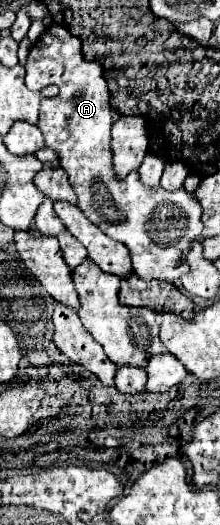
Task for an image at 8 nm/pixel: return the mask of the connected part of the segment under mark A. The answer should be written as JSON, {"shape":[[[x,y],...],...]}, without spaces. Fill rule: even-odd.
{"shape":[[[49,25],[47,31],[33,43],[27,57],[25,85],[41,89],[57,85],[59,95],[41,101],[37,127],[45,137],[45,147],[53,149],[59,165],[69,175],[69,183],[77,195],[77,207],[93,221],[105,235],[127,245],[133,261],[133,271],[149,279],[179,281],[187,271],[185,253],[189,243],[203,231],[201,205],[185,189],[165,191],[147,189],[139,181],[139,173],[129,173],[125,179],[111,173],[111,123],[113,109],[109,103],[109,89],[103,79],[103,67],[95,61],[85,61],[81,41],[61,25]]]}

